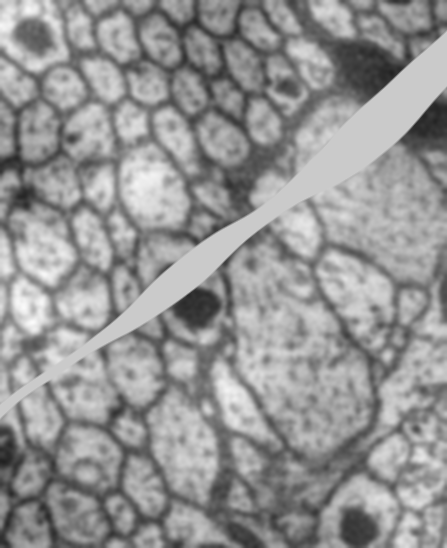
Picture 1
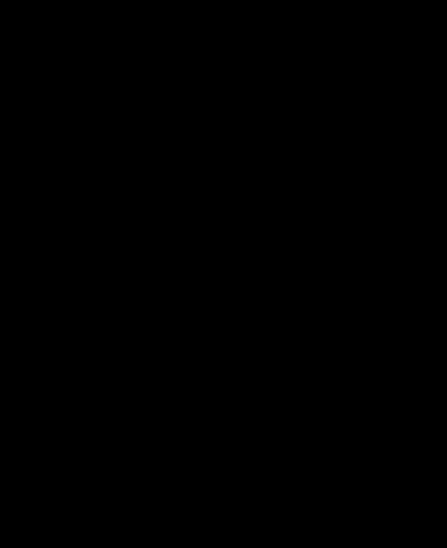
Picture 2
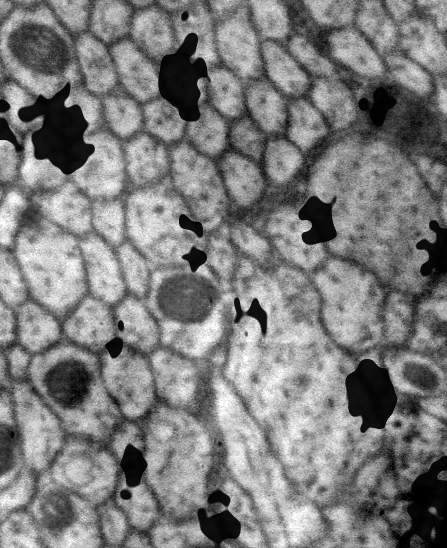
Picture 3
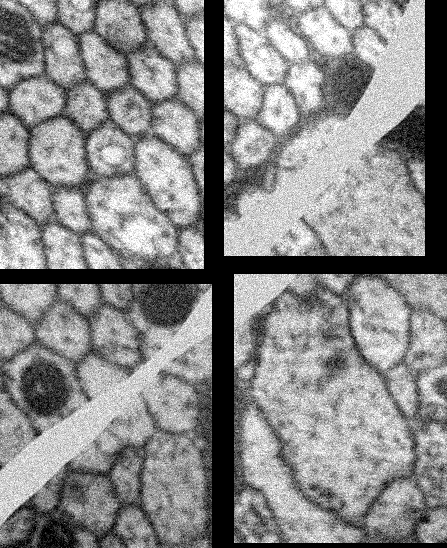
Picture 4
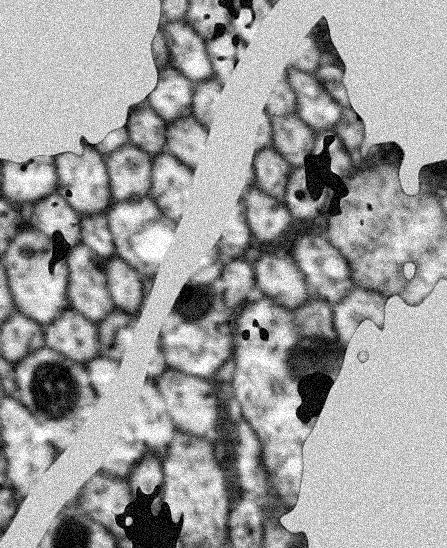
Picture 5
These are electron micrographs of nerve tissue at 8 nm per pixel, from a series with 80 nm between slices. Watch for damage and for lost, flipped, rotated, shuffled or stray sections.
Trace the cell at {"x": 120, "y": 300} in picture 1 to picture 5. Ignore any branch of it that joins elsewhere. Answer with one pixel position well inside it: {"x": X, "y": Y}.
{"x": 121, "y": 339}

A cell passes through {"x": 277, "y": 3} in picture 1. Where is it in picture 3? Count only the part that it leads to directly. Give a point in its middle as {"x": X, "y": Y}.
{"x": 308, "y": 57}

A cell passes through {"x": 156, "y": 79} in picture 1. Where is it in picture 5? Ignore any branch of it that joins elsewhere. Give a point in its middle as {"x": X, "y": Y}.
{"x": 147, "y": 132}

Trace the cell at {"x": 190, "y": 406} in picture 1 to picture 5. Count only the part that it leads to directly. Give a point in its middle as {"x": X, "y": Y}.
{"x": 194, "y": 498}

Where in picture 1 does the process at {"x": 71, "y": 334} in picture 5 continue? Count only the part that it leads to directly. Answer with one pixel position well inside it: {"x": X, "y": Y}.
{"x": 86, "y": 301}

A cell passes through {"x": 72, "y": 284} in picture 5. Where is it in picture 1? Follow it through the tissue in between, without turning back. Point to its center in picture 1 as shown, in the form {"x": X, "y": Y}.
{"x": 88, "y": 231}

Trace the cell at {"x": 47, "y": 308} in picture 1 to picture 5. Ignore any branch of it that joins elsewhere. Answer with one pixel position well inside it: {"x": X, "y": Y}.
{"x": 19, "y": 336}

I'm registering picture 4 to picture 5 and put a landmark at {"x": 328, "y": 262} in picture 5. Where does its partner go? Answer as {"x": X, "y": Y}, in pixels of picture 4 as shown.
{"x": 307, "y": 251}

